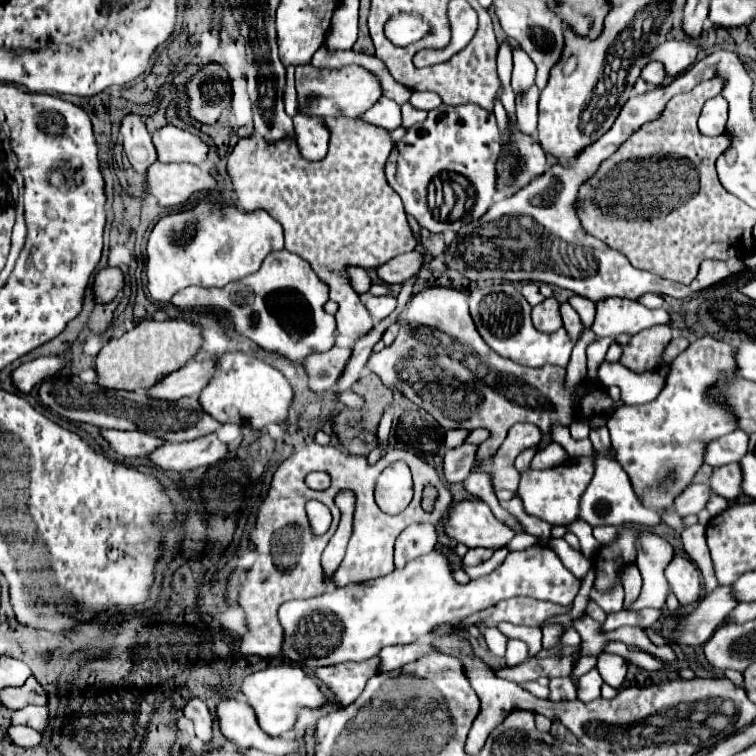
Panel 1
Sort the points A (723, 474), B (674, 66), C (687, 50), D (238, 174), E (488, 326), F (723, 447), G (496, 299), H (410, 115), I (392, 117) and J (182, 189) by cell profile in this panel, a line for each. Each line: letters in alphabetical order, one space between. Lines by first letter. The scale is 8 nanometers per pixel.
A
B C
D
E G
F
H
I
J

